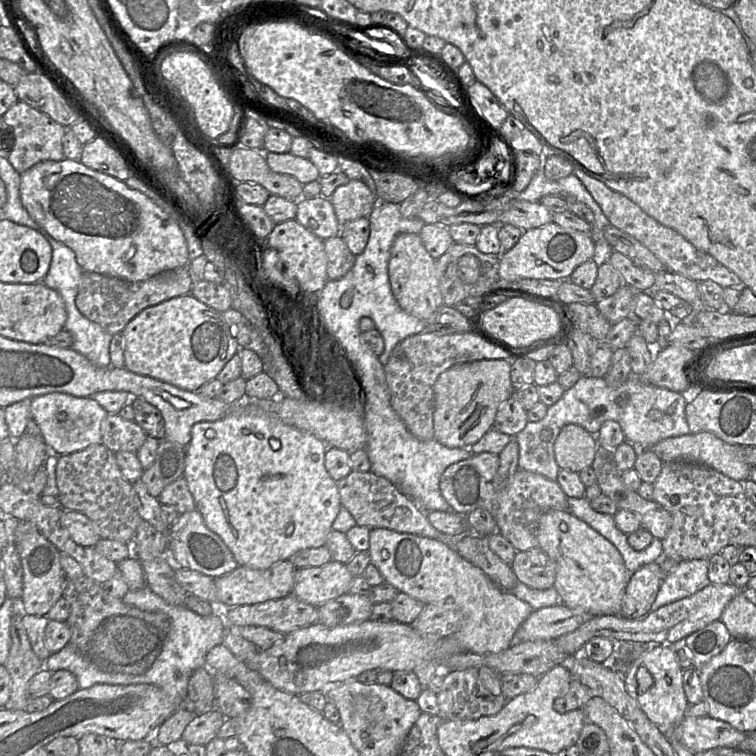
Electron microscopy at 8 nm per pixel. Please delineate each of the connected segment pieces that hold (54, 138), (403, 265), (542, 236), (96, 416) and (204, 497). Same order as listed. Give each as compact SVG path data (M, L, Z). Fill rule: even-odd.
M18 100L2 116L2 120L5 125L10 126L13 132L13 146L7 159L20 174L40 162L65 159L62 141L67 128L45 113Z
M402 233L395 238L391 247L388 275L393 296L406 313L427 320L443 305L435 259L425 249L419 234Z
M555 222L524 230L518 242L500 254L499 275L513 282L522 278L568 280L573 270L594 256L590 233L559 226Z
M52 392L32 398L30 410L31 418L39 426L45 444L57 455L71 454L102 443L101 424L108 412L92 397Z
M231 405L232 410L217 421L198 422L192 427L192 439L186 447L184 478L191 491L196 509L202 514L207 527L216 533L233 553L239 566L265 570L279 561L289 558L300 550L326 545L332 524L341 507L340 493L335 481L325 468L328 445L316 436L284 424L276 415L270 415L258 406Z

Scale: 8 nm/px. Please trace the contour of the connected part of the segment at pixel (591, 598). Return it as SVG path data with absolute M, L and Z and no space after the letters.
M549 510L541 515L537 527L538 547L554 564L556 589L560 604L569 609L581 611L591 616L618 615L630 575L618 549L587 523L574 516L568 510Z

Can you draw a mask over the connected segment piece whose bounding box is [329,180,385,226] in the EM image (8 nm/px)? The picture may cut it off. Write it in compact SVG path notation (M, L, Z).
M349 180L347 184L337 187L329 200L340 226L368 217L378 203L385 203L378 202L376 193L372 193L364 183L358 180Z

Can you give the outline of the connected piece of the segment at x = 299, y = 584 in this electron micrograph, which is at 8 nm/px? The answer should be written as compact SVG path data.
M333 560L318 567L296 568L291 594L319 607L348 593L353 578L346 564Z

